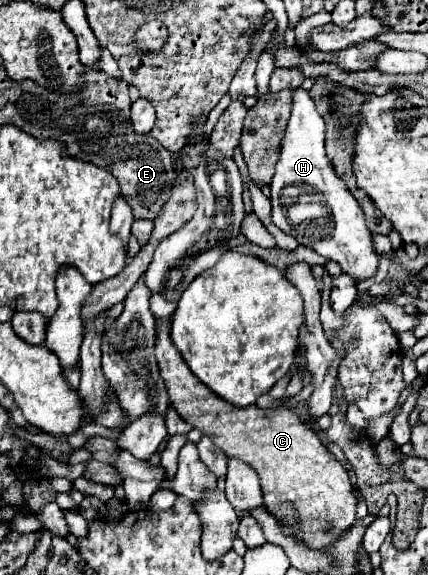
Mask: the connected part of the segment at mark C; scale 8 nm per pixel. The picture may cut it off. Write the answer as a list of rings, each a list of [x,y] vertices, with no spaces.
[[[156,320],[156,360],[172,408],[202,434],[210,438],[218,436],[216,446],[228,458],[240,458],[256,470],[264,494],[264,506],[278,518],[278,522],[286,522],[290,514],[300,518],[302,530],[288,530],[286,536],[324,552],[354,526],[358,502],[346,468],[290,408],[262,410],[254,404],[240,408],[216,396],[208,386],[194,378],[184,358],[178,354],[178,348],[170,340],[170,320]]]

